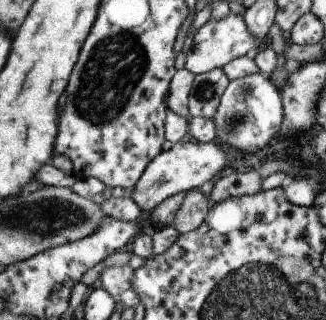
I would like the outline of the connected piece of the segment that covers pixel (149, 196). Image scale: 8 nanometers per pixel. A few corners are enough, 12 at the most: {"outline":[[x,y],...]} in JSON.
{"outline":[[178,141],[148,165],[132,199],[147,216],[208,188],[226,147]]}

